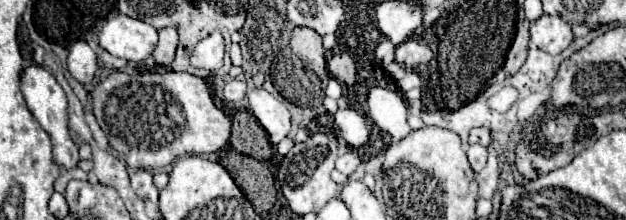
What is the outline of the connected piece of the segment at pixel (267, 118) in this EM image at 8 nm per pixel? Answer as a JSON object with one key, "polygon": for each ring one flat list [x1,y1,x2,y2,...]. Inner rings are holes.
{"polygon":[[254,88,248,92,250,112,270,134,270,142,278,144,290,132,290,112,264,88]]}

